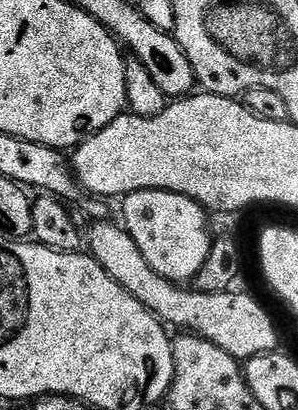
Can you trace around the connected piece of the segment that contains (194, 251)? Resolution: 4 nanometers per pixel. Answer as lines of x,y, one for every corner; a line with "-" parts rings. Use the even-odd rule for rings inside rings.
145,189
121,198
121,224
140,247
140,255
148,259
152,271
175,283
190,283
204,267
210,254
212,236
207,210
200,203
172,191

